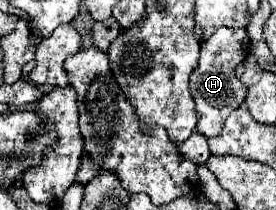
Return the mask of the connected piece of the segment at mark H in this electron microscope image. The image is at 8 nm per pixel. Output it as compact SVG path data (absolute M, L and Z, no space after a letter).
M219 28L207 42L201 44L201 58L199 66L191 74L191 92L195 100L195 112L197 112L197 130L199 134L211 138L217 136L223 130L223 124L227 116L239 108L245 102L247 86L235 78L235 66L243 62L243 58L251 52L251 40L247 36L247 30L235 30L235 28Z

